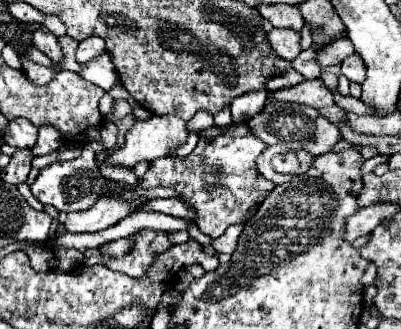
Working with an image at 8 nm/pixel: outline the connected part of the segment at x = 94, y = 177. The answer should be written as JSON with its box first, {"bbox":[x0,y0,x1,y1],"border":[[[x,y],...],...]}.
{"bbox":[30,145,104,211],"border":[[[84,145],[82,155],[74,161],[66,161],[66,163],[52,163],[50,167],[44,167],[36,181],[30,185],[32,195],[42,203],[42,205],[50,205],[58,211],[84,211],[88,207],[92,207],[92,203],[100,197],[100,183],[104,181],[102,173],[98,171],[98,165],[94,161],[94,151]]]}

